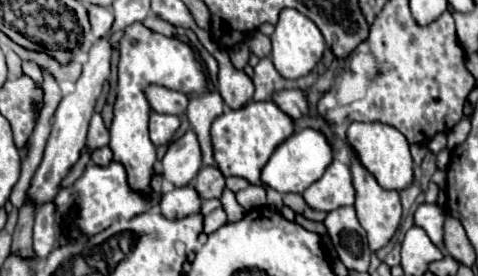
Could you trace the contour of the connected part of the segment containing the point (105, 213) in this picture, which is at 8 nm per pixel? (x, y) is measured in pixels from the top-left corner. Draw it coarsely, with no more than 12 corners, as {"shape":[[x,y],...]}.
{"shape":[[111,161],[87,165],[83,175],[59,191],[59,231],[73,227],[85,237],[109,223],[131,219],[159,203],[137,195],[125,169]]}

